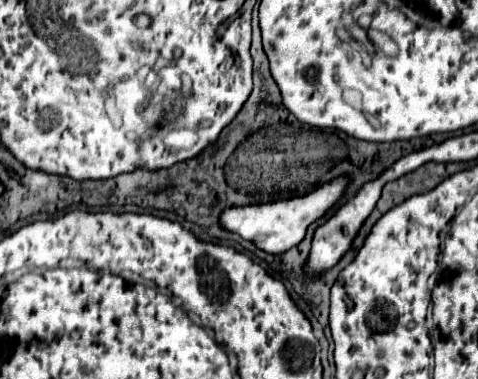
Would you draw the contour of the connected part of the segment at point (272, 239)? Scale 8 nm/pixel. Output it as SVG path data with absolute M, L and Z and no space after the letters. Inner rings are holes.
M342 175L302 197L288 197L288 199L276 199L276 201L268 201L268 203L230 207L220 213L220 225L222 225L222 229L236 233L242 239L252 241L264 253L280 255L280 253L296 247L306 237L308 225L312 225L314 221L324 217L328 213L328 209L332 209L344 197L348 185L350 185L350 175Z

